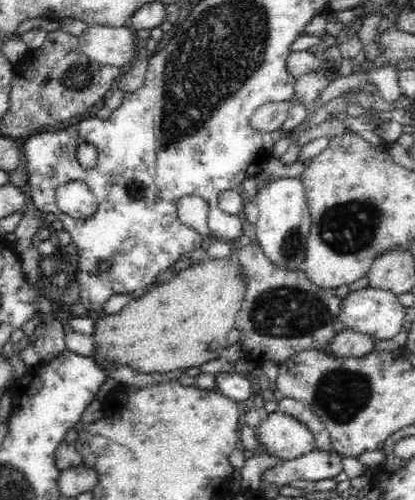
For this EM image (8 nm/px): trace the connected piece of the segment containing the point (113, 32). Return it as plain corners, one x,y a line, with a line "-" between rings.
87,26
78,36
81,51
104,66
130,66
137,54
134,32
127,26

